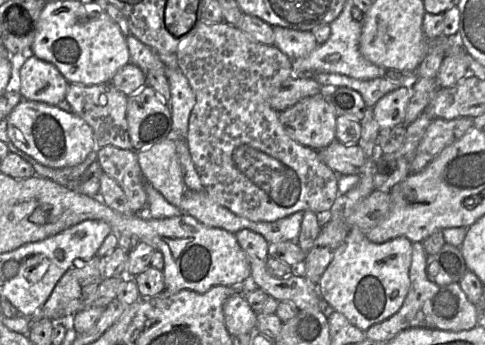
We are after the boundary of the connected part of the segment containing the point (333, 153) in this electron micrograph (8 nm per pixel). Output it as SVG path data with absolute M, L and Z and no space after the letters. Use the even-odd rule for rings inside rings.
M337 140L318 150L318 155L338 175L359 175L366 160L360 146L344 145Z

